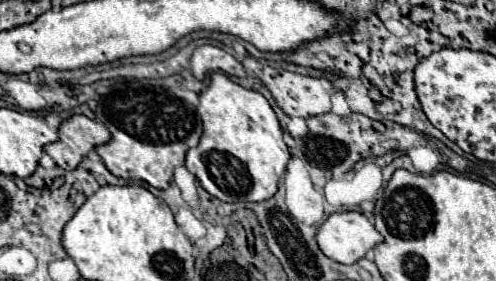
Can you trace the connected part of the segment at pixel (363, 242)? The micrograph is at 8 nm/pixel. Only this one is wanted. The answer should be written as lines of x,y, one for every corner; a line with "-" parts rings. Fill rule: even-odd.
334,212
316,234
318,248
340,264
354,264
384,238
360,212

